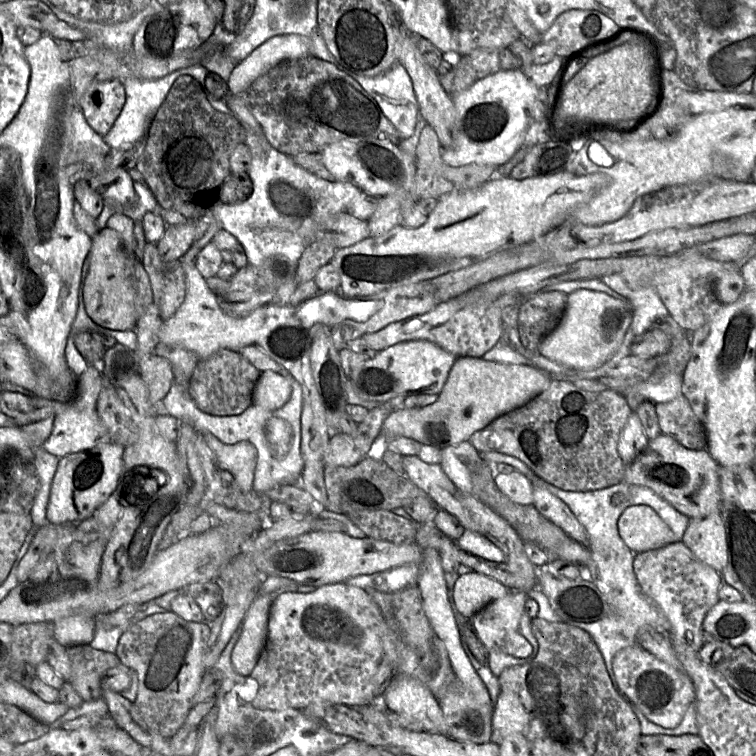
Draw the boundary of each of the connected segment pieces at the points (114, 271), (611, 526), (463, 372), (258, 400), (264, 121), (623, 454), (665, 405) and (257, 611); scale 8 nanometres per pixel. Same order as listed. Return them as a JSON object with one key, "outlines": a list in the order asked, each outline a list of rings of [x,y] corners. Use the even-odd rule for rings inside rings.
{"outlines":[[[[106,204],[97,219],[99,231],[92,238],[92,246],[82,268],[81,291],[88,316],[100,326],[102,331],[114,332],[135,329],[138,322],[135,306],[136,288],[133,281],[133,260],[127,253],[119,234],[107,226],[107,221],[115,209]]],[[[497,451],[479,452],[482,459],[487,462],[503,462],[511,465],[515,470],[528,477],[532,484],[549,490],[561,499],[571,510],[577,520],[587,531],[589,543],[587,548],[591,552],[591,561],[586,569],[586,576],[596,585],[598,590],[610,604],[613,613],[594,622],[578,622],[565,620],[557,616],[552,610],[547,597],[534,588],[525,592],[527,596],[538,604],[537,617],[549,622],[562,623],[585,631],[595,643],[600,652],[606,670],[617,688],[615,676],[612,670],[613,658],[621,650],[639,645],[637,634],[643,627],[651,627],[662,633],[669,633],[670,624],[661,612],[651,603],[641,590],[633,571],[632,552],[624,543],[618,532],[618,519],[622,512],[631,506],[646,505],[652,508],[662,521],[670,528],[678,541],[681,541],[690,518],[677,511],[671,504],[664,500],[648,487],[620,482],[612,486],[591,491],[567,491],[556,487],[535,474],[525,463],[518,458]]],[[[460,356],[452,366],[446,384],[439,398],[431,405],[417,408],[394,410],[384,420],[380,437],[384,441],[404,436],[418,441],[420,444],[436,446],[440,449],[467,441],[476,431],[483,429],[498,416],[514,410],[545,390],[551,383],[551,376],[534,365],[509,364],[487,361],[484,358]]],[[[263,372],[254,392],[254,403],[267,411],[284,406],[292,394],[292,380],[276,372]]],[[[311,55],[277,64],[259,76],[247,90],[236,96],[243,100],[259,122],[267,141],[276,150],[291,157],[301,153],[320,153],[330,144],[346,139],[388,139],[398,146],[404,140],[374,97],[348,72]]],[[[632,411],[618,440],[618,452],[625,466],[635,460],[646,448],[648,441],[639,416]]],[[[683,395],[657,403],[655,408],[663,434],[671,436],[688,449],[706,449],[706,431]]],[[[258,595],[239,628],[239,639],[232,653],[232,667],[242,676],[249,676],[262,653],[268,635],[269,612],[274,596]]]]}

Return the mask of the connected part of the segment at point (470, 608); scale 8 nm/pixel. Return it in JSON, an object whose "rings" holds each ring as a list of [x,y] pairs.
{"rings":[[[473,570],[464,574],[452,573],[449,600],[456,612],[467,619],[505,594],[506,587],[485,574]]]}

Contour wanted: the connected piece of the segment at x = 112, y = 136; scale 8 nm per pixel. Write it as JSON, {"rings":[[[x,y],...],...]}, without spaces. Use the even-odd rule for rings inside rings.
{"rings":[[[198,64],[191,68],[173,71],[156,79],[141,79],[138,77],[126,77],[122,79],[125,88],[125,102],[112,127],[104,135],[105,142],[110,148],[123,148],[130,147],[142,141],[150,115],[159,108],[175,80],[181,75],[189,75],[197,80],[202,85],[203,89],[205,89],[205,81],[208,74],[208,69],[203,64]]]}

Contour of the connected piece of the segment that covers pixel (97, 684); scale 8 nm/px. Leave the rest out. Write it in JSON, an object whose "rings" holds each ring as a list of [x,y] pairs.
{"rings":[[[89,645],[68,648],[67,653],[72,668],[68,682],[82,701],[89,703],[102,698],[102,680],[109,670],[119,666],[119,658]]]}

